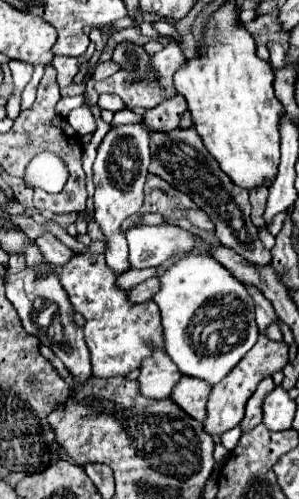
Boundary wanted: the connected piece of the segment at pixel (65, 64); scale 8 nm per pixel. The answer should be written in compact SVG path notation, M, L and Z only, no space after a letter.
M95 43L89 44L87 51L80 57L54 56L52 63L57 71L57 82L60 87L73 83L73 78L79 71L81 63L89 60L95 51Z

